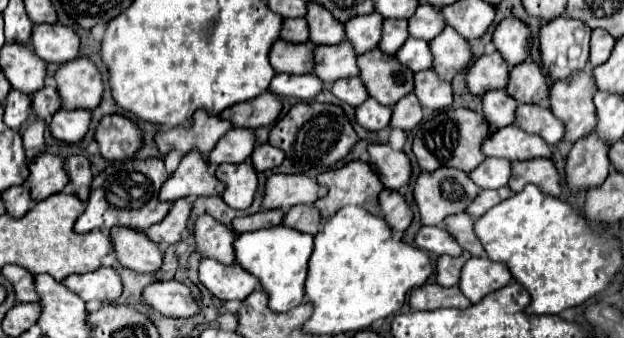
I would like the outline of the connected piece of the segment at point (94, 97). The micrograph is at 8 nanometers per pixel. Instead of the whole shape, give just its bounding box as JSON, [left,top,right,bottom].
[56,57,104,109]

